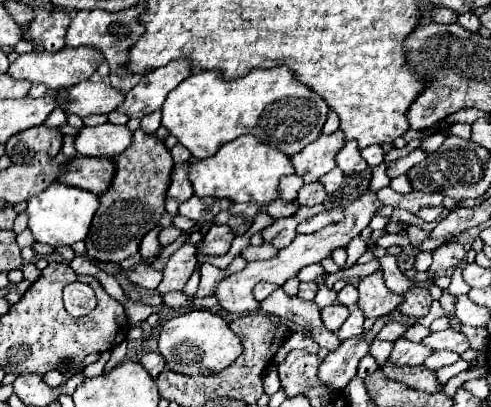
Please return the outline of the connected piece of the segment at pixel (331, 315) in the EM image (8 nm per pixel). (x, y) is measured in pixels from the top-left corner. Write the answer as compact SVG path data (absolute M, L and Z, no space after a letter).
M334 303L334 305L322 309L322 321L324 321L324 325L326 325L330 331L334 331L334 333L340 329L340 325L342 325L346 319L348 319L348 307L344 307L344 305L340 305L340 303Z

